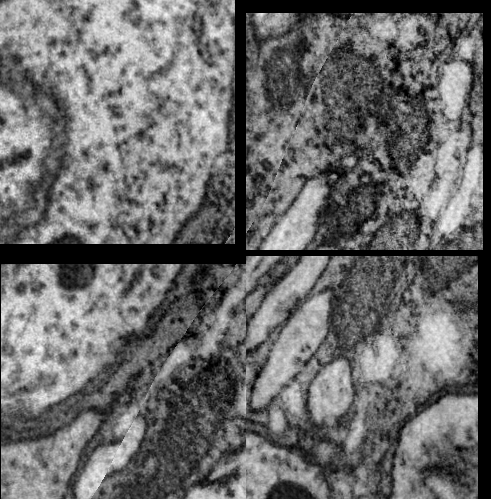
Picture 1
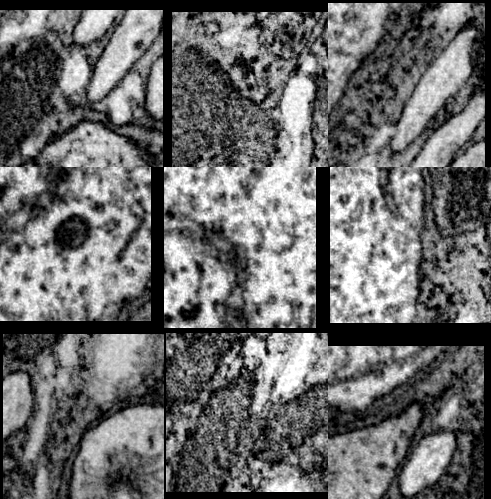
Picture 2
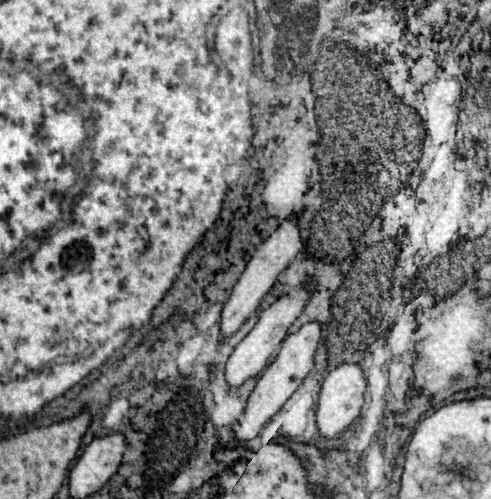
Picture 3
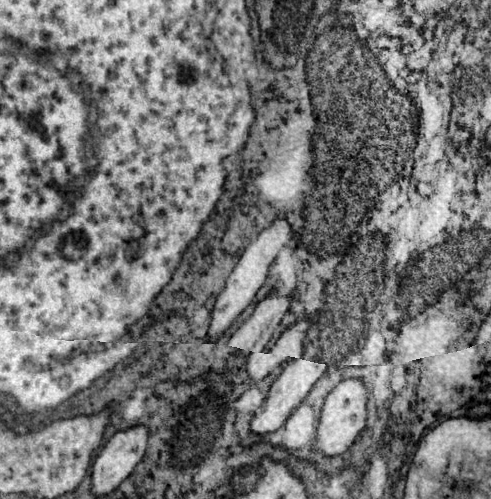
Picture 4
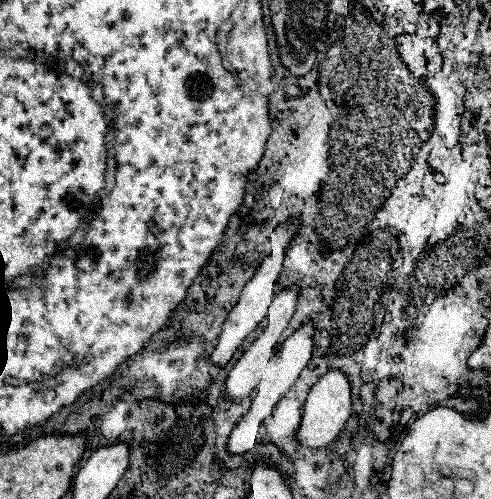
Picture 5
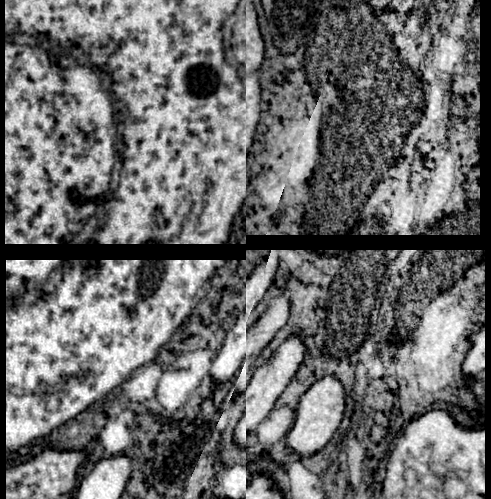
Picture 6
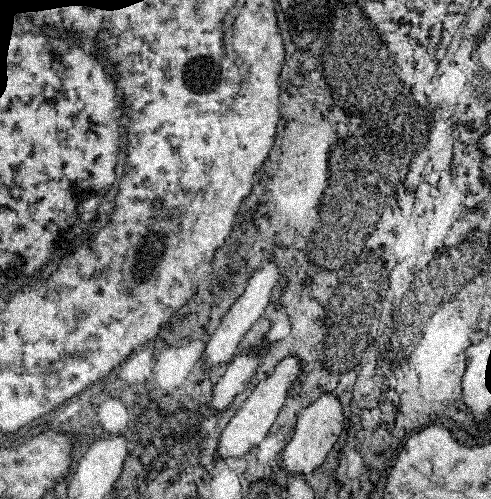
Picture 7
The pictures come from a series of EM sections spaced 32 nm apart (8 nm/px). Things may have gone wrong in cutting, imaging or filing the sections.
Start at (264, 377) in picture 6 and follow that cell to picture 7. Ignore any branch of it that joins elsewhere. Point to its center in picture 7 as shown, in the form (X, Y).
(245, 431)

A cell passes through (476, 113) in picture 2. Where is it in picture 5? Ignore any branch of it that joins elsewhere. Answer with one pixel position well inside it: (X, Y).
(256, 364)

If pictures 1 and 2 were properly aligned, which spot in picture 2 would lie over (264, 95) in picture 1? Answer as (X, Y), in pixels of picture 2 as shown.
(446, 225)

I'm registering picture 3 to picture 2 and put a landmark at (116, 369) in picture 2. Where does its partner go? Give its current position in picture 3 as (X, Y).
(451, 357)

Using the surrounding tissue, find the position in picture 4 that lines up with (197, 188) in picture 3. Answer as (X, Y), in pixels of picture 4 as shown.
(192, 177)

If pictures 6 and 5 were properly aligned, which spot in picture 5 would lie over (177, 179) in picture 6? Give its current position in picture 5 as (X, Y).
(174, 186)

